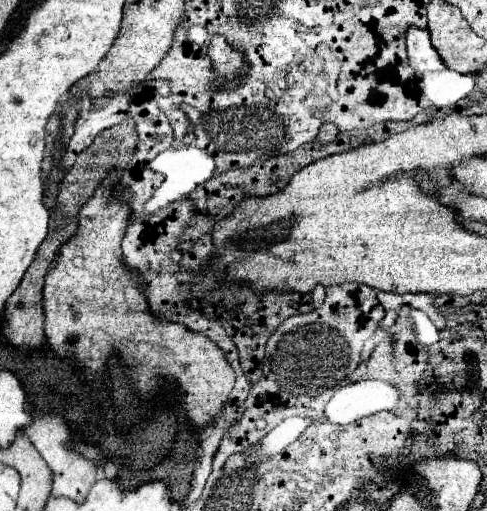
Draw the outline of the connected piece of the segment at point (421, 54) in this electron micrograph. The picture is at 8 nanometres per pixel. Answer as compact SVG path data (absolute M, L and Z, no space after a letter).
M411 26L411 30L407 32L407 54L409 54L409 66L417 72L435 72L445 68L445 62L431 46L429 30L419 30Z

